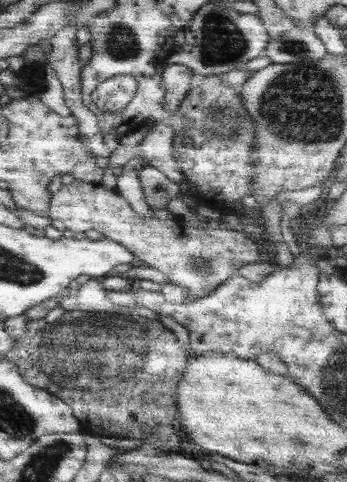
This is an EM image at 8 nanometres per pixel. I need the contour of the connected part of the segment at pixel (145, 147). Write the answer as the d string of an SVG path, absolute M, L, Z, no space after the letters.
M152 123L144 134L144 139L136 147L126 147L119 144L109 159L114 168L126 168L130 159L140 158L143 165L154 167L169 181L183 185L183 176L172 158L174 137L172 126L168 124Z

